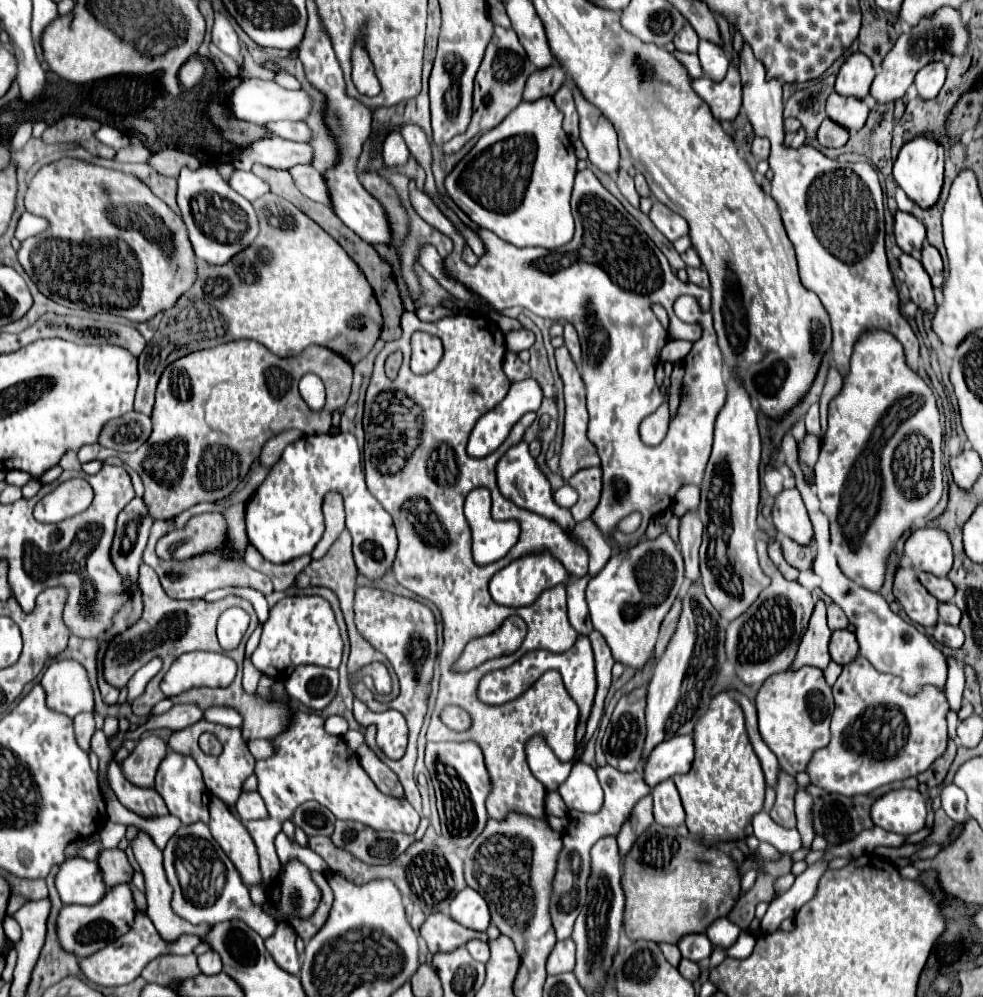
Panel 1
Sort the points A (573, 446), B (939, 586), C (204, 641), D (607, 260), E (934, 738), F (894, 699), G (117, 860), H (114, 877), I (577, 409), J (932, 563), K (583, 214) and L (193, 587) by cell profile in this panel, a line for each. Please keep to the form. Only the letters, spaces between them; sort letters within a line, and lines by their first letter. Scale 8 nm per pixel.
A I
B
C
D K
E F
G H
J
L

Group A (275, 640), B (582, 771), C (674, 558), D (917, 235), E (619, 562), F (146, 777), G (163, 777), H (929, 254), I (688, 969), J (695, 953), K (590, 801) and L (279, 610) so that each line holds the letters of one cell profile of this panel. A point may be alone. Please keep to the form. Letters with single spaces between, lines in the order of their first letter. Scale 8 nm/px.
A L
B K
C E
D
F
G
H
I
J

